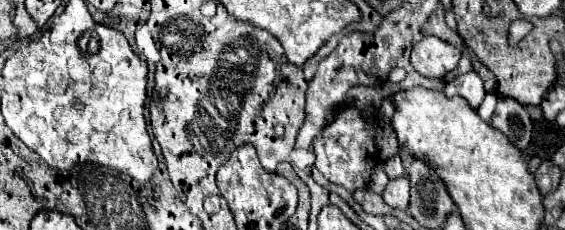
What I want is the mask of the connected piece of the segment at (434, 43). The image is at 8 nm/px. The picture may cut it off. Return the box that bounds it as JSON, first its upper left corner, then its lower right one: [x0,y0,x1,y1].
[410,36,462,78]

